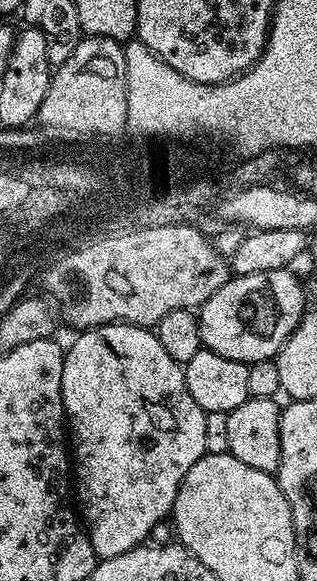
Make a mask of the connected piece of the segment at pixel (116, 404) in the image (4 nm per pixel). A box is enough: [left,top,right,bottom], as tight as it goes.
[61,324,207,560]

